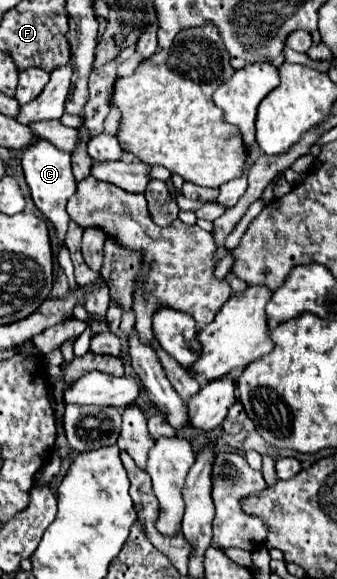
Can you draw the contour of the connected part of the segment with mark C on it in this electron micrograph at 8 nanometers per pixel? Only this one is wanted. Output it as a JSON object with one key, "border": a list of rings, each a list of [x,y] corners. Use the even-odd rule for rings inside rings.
{"border":[[[36,141],[34,145],[26,147],[24,153],[22,153],[22,169],[24,169],[24,177],[26,177],[26,183],[28,183],[30,193],[32,193],[34,205],[38,207],[38,211],[56,229],[56,237],[58,237],[61,245],[58,263],[64,269],[64,273],[66,273],[69,288],[75,289],[77,284],[74,276],[74,266],[69,250],[64,245],[64,239],[66,239],[66,233],[68,233],[68,225],[70,225],[70,217],[66,213],[66,203],[68,203],[68,197],[72,197],[76,193],[76,181],[74,181],[74,175],[72,175],[72,169],[70,169],[70,155],[60,151],[60,149],[56,149],[48,141]]]}

